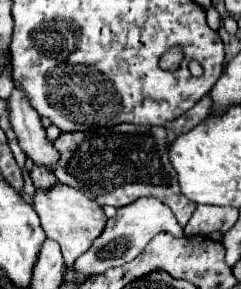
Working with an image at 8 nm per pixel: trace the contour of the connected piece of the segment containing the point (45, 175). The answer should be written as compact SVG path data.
M34 166L34 170L30 172L30 178L32 178L36 190L50 190L50 188L48 188L48 182L56 180L56 176L54 176L50 170L42 168L42 166Z

